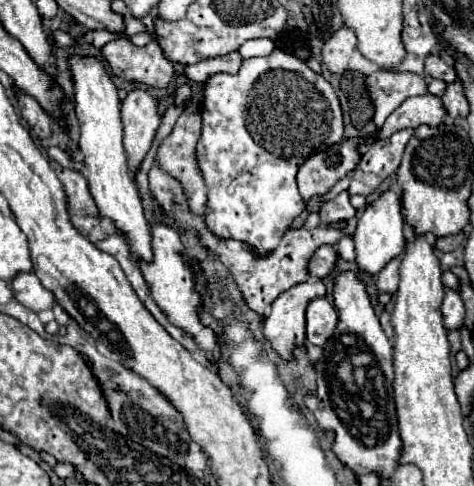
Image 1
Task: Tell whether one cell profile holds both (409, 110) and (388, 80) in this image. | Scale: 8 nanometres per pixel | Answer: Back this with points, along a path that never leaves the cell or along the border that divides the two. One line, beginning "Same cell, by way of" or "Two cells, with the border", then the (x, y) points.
Two cells, with the border (379, 130), (383, 128), (387, 116), (393, 110), (396, 110), (407, 98), (428, 93)

